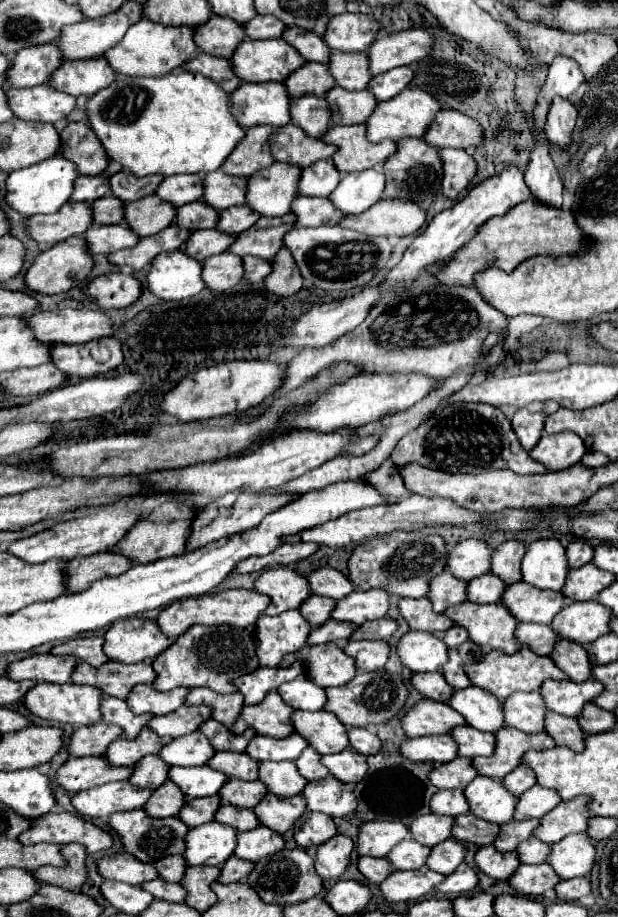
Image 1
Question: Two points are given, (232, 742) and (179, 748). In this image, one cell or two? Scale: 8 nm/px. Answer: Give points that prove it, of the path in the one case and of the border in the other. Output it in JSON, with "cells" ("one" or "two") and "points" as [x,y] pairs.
{"cells":"two","points":[[199,730],[201,731],[201,734],[205,735],[205,738],[209,739],[209,742],[216,748],[217,752]]}

